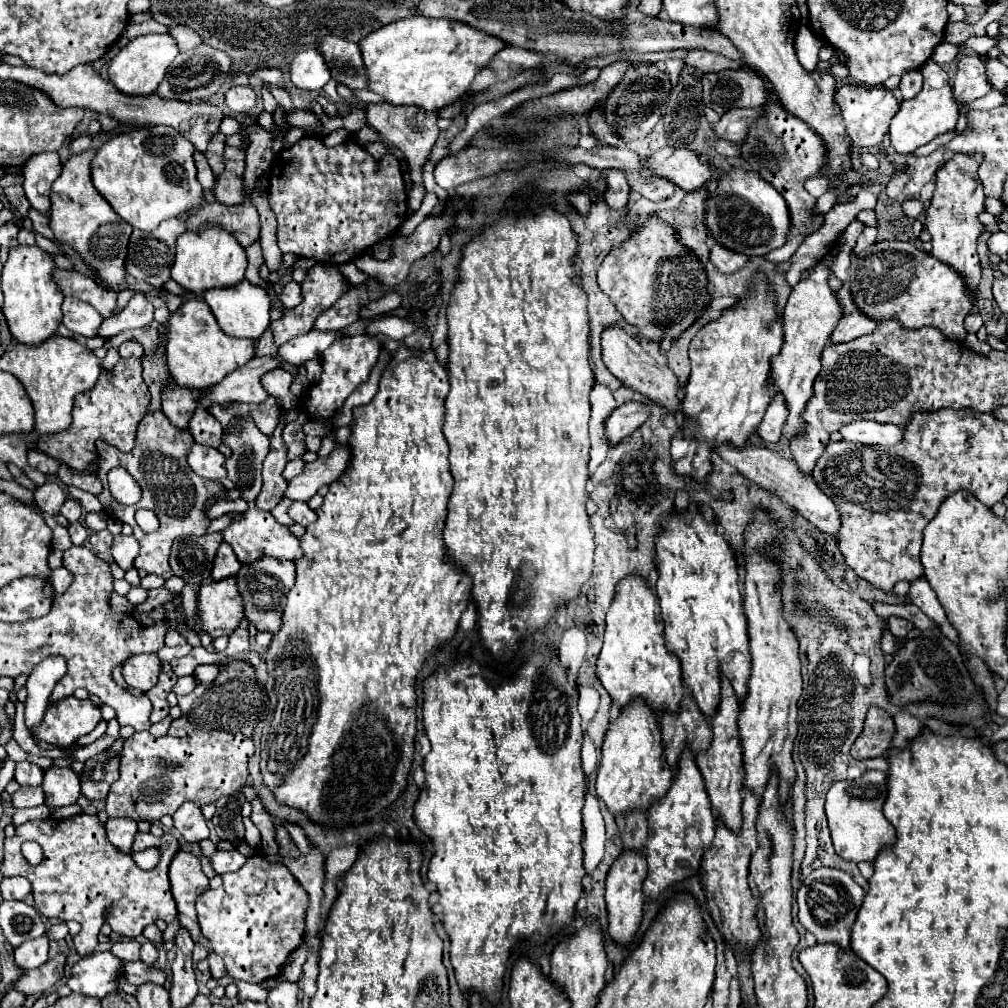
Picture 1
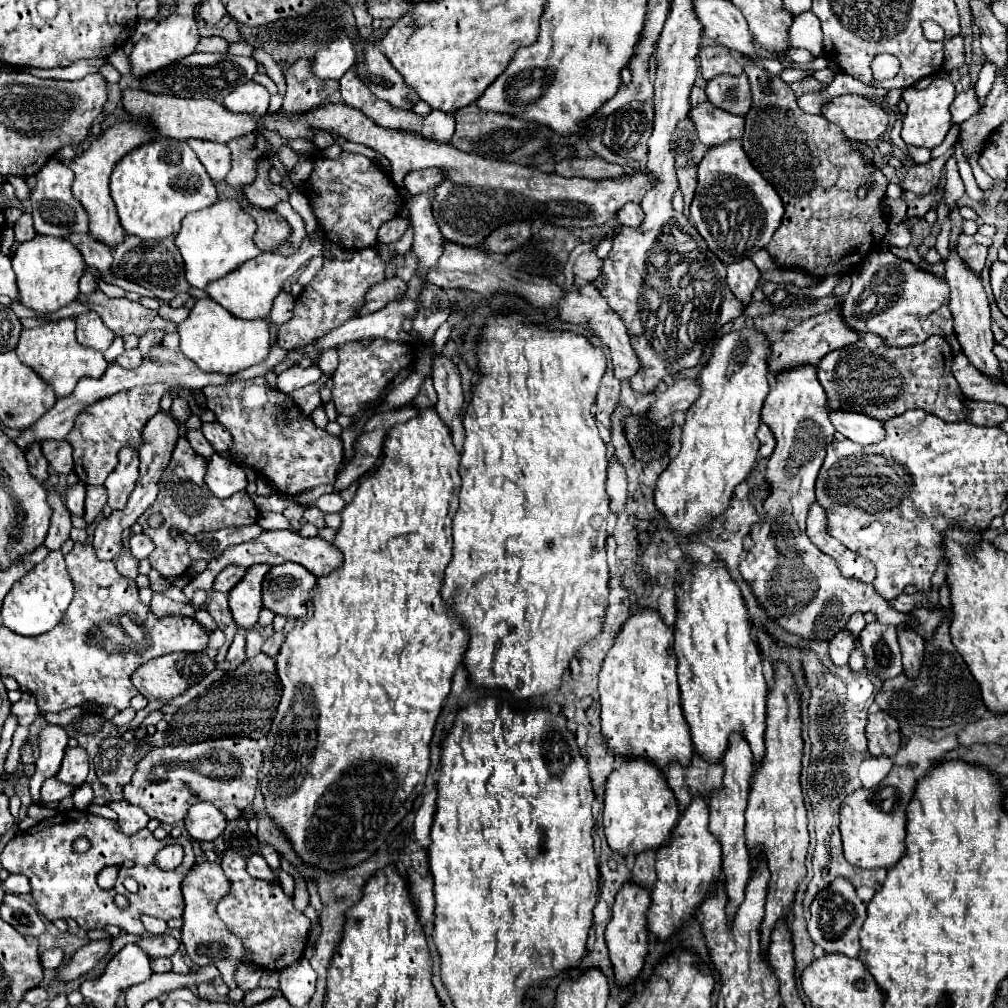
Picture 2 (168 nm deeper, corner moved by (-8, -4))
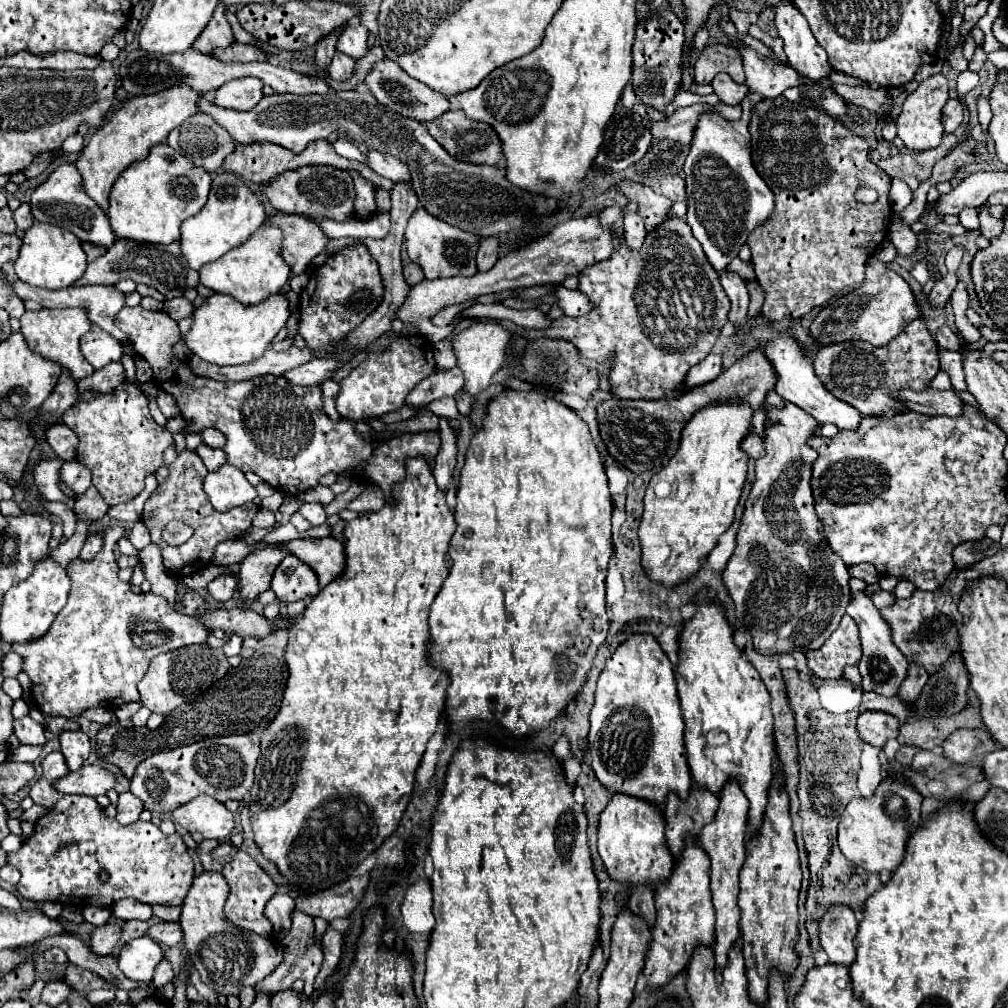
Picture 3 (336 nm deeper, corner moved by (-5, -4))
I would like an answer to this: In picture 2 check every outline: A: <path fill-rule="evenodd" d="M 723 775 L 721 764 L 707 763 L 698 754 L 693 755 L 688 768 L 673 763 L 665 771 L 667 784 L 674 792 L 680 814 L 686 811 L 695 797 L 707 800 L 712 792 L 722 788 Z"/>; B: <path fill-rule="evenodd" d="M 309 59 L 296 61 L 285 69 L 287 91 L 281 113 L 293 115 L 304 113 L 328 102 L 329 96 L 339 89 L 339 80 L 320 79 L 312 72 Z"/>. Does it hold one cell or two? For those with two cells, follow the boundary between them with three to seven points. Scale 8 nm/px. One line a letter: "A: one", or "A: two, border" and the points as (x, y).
A: one
B: one

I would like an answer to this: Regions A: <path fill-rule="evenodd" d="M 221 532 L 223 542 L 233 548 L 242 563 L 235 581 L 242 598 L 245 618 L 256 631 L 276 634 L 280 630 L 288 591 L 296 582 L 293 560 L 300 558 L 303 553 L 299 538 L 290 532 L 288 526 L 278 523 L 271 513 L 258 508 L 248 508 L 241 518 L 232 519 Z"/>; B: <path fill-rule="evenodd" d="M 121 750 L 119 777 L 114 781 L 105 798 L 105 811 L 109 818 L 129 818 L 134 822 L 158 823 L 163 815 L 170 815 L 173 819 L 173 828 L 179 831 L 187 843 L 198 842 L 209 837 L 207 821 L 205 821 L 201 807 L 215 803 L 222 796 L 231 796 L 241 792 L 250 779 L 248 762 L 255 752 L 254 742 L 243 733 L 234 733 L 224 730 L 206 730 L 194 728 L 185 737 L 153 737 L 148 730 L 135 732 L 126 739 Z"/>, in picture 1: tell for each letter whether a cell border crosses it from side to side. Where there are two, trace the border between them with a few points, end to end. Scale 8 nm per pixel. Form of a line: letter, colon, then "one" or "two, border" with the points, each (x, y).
A: two, border (292, 561), (270, 556), (242, 564)
B: two, border (200, 807), (194, 802), (186, 801), (170, 815)

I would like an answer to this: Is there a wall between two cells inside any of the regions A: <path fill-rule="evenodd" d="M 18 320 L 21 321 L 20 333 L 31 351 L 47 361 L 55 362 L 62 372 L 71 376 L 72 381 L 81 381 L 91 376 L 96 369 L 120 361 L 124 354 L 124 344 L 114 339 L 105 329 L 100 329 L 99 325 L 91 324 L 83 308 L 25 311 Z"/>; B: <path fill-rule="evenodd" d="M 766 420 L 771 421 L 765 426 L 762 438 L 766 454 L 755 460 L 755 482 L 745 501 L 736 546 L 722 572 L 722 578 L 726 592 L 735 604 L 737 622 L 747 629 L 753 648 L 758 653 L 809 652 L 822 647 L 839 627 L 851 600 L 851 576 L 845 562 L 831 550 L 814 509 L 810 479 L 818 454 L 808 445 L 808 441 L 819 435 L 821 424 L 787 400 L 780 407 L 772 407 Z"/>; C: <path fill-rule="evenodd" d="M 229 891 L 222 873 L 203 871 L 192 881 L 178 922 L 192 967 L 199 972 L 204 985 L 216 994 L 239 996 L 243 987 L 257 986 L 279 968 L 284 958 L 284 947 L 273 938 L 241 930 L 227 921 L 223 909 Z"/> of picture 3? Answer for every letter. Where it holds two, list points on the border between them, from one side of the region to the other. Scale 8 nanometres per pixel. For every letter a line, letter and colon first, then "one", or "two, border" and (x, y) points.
A: two, border (92, 324), (90, 329), (79, 339), (79, 350), (95, 370)
B: one
C: one

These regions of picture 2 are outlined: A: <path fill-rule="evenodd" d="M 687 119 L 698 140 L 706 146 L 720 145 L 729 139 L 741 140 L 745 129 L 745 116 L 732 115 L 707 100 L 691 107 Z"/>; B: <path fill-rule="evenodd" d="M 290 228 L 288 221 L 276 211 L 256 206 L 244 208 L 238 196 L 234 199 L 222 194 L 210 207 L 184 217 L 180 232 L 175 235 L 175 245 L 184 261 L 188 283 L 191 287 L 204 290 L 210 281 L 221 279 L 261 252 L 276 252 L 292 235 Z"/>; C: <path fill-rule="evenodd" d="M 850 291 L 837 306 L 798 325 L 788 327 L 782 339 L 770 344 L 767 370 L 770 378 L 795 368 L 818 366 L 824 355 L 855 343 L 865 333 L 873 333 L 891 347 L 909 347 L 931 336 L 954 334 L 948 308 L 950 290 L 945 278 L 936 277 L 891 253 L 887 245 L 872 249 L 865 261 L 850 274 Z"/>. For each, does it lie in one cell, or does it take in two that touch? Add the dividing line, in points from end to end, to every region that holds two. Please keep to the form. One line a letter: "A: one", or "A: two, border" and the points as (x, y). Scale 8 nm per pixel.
A: one
B: two, border (245, 208), (256, 226), (256, 230), (252, 235), (253, 242), (261, 251)
C: two, border (840, 301), (838, 306), (839, 318), (852, 331), (861, 335)

